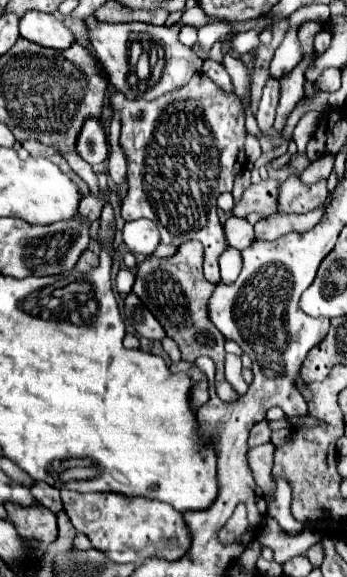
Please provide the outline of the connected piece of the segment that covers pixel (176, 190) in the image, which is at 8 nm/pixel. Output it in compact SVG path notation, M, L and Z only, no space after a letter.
M197 73L197 75L193 75L193 79L191 79L185 87L181 87L181 89L177 89L177 91L165 95L163 99L155 99L155 101L145 101L145 99L141 99L141 101L129 101L129 99L125 99L121 93L113 93L113 95L109 97L109 105L111 105L111 111L113 111L113 113L119 113L119 117L121 117L121 137L119 137L119 145L121 145L121 149L123 149L125 155L127 155L127 181L129 181L129 191L127 191L125 199L123 199L123 205L121 205L121 215L123 215L123 219L125 219L125 221L133 221L133 219L145 217L145 219L157 223L157 227L159 227L159 231L161 231L161 243L165 243L165 245L175 245L175 247L179 247L179 245L183 245L187 239L197 239L197 241L201 241L203 247L205 247L205 265L203 265L205 279L211 281L211 283L221 281L221 277L219 277L219 257L221 257L221 253L223 253L229 245L227 245L227 237L225 237L223 225L219 223L219 217L217 217L217 197L219 197L221 193L233 189L235 177L237 177L237 175L245 169L245 165L247 165L247 159L245 159L245 137L247 137L247 129L245 129L245 111L243 111L241 99L239 99L235 93L225 93L225 91L223 91L219 85L215 85L205 73Z

